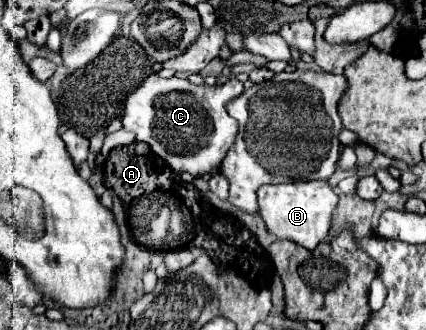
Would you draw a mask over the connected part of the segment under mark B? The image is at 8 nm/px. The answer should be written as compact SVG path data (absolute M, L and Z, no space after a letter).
M324 180L314 182L292 182L278 186L258 188L258 212L266 224L266 230L278 240L292 240L306 250L314 250L320 242L328 240L332 212L338 204L338 196L332 186Z

